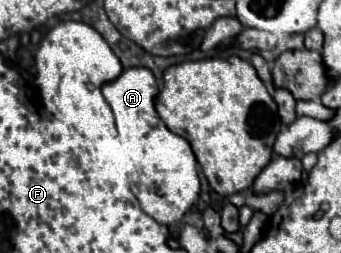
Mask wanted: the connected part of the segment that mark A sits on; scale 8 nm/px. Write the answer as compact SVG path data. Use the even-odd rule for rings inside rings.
M126 68L114 82L104 84L102 88L106 102L114 112L118 136L126 152L130 188L148 216L152 216L158 224L170 226L178 222L198 200L200 180L190 142L170 132L154 108L158 92L156 78L148 68Z

